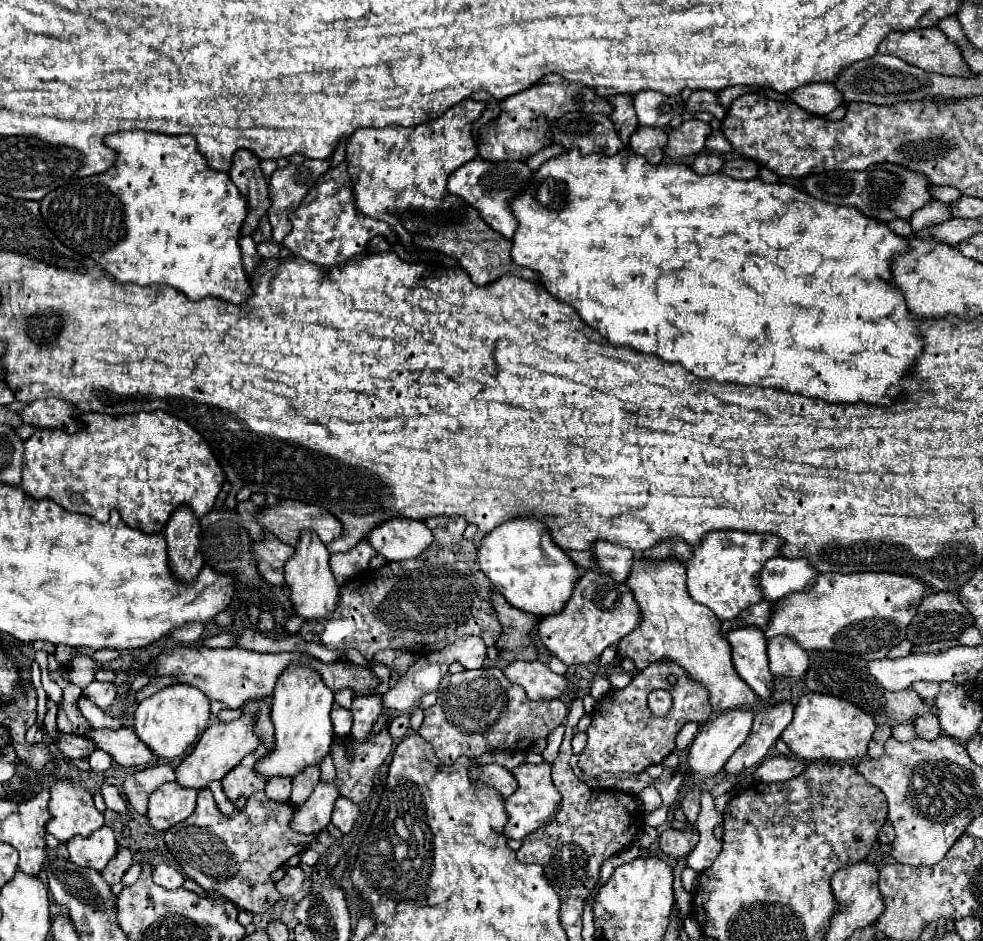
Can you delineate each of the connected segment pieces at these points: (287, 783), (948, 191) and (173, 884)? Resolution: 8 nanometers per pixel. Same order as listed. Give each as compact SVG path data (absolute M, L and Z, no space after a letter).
M274 776L266 784L266 796L274 802L288 802L290 800L290 790L292 790L292 780L282 778L282 776Z
M931 185L930 192L935 199L947 204L956 202L962 196L959 190L951 186Z
M160 864L154 870L154 882L166 890L176 890L184 884L184 876L176 868L172 868L168 864Z

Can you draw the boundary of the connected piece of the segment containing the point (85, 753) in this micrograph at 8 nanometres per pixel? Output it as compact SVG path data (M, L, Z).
M60 732L56 746L66 758L88 758L94 752L92 742L88 742L82 736L68 736L64 732Z

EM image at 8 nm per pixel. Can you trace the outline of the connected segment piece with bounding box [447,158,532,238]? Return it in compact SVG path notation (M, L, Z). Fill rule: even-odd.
M476 158L452 172L447 181L447 189L450 194L462 198L466 204L476 208L484 222L490 224L490 228L506 238L512 238L518 222L510 210L510 200L528 186L530 178L532 170L524 162L488 162Z

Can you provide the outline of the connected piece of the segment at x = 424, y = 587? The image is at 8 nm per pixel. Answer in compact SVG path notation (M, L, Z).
M434 516L424 522L434 534L434 542L426 552L412 560L388 562L378 570L360 572L360 576L354 576L352 582L340 587L336 612L328 616L328 620L306 620L300 628L300 636L308 642L322 642L332 650L356 648L366 660L384 648L418 652L422 656L452 644L464 634L484 638L486 646L496 644L500 636L500 622L490 604L490 582L476 564L476 546L462 536L466 520L462 516Z

